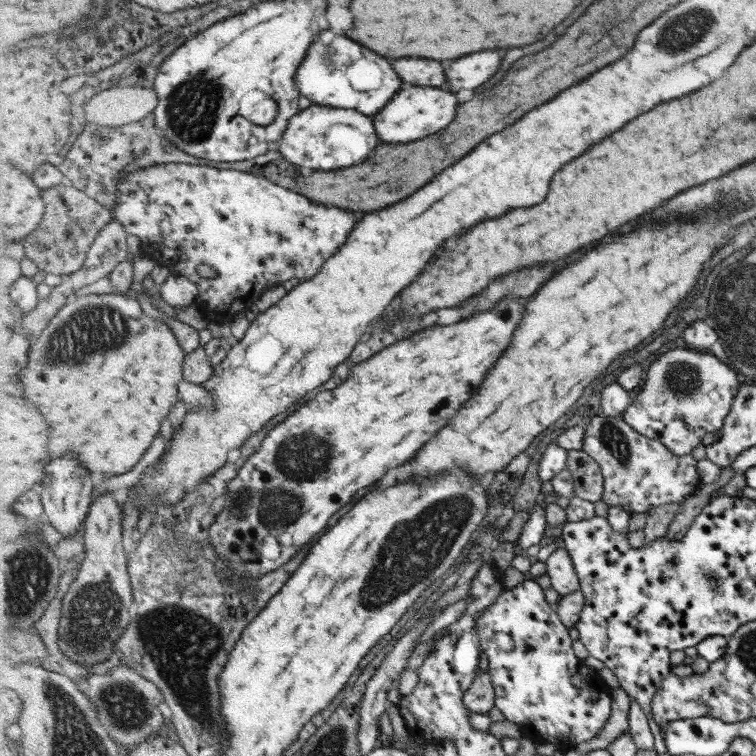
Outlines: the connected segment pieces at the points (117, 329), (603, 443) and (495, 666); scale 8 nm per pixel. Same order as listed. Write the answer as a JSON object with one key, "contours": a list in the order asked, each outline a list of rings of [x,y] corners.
{"contours":[[[[89,293],[70,299],[49,321],[34,341],[27,366],[21,370],[20,382],[14,389],[41,406],[41,412],[49,418],[49,426],[53,426],[53,438],[49,442],[51,460],[65,454],[79,455],[93,478],[111,478],[131,472],[158,437],[163,420],[180,398],[185,357],[186,352],[171,328],[147,316],[135,296]]],[[[595,415],[590,419],[585,431],[585,451],[599,463],[604,476],[605,494],[603,501],[611,508],[619,506],[621,510],[631,514],[648,514],[653,508],[665,504],[684,503],[699,490],[702,476],[697,472],[697,460],[691,455],[675,455],[661,440],[647,438],[633,430],[629,423],[621,417]]],[[[527,579],[523,584],[505,589],[496,604],[476,620],[480,645],[488,656],[488,673],[491,675],[496,692],[496,708],[506,720],[516,723],[523,736],[534,744],[554,744],[558,749],[567,750],[582,742],[593,740],[612,716],[613,691],[599,674],[592,677],[592,671],[576,655],[574,640],[569,636],[569,627],[561,620],[559,611],[551,610],[545,600],[543,588]]]]}

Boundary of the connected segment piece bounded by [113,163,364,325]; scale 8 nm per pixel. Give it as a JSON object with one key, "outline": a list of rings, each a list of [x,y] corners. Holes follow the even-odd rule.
{"outline":[[[161,163],[152,167],[145,167],[143,170],[133,171],[133,174],[127,174],[118,183],[118,186],[119,184],[121,184],[121,194],[119,194],[118,190],[115,206],[113,206],[114,219],[120,220],[120,223],[126,228],[127,234],[138,237],[142,252],[149,258],[155,260],[157,264],[166,266],[171,273],[190,278],[191,282],[197,285],[199,294],[194,304],[208,318],[208,321],[222,322],[226,325],[233,322],[233,318],[244,313],[252,303],[259,300],[260,296],[269,289],[276,288],[278,285],[282,285],[283,282],[287,282],[287,280],[293,280],[293,278],[304,278],[306,281],[319,274],[325,261],[328,261],[351,238],[356,226],[364,218],[362,214],[358,214],[360,216],[357,217],[357,214],[353,214],[353,212],[341,207],[315,202],[297,191],[291,192],[289,188],[273,184],[271,180],[267,180],[263,176],[255,176],[255,174],[241,172],[241,170],[219,170],[219,168],[211,168],[211,166],[186,163]],[[201,264],[207,264],[207,266],[216,270],[218,275],[214,278],[199,276],[197,268]]]}

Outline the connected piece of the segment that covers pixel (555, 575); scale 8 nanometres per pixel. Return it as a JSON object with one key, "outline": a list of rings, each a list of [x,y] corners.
{"outline":[[[563,545],[552,552],[545,563],[551,586],[560,596],[580,590],[580,576],[570,552]]]}

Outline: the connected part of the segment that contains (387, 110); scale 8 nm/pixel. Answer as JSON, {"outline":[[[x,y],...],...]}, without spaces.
{"outline":[[[412,85],[401,90],[373,119],[383,143],[407,144],[447,129],[460,114],[459,104],[455,93],[441,87]]]}

